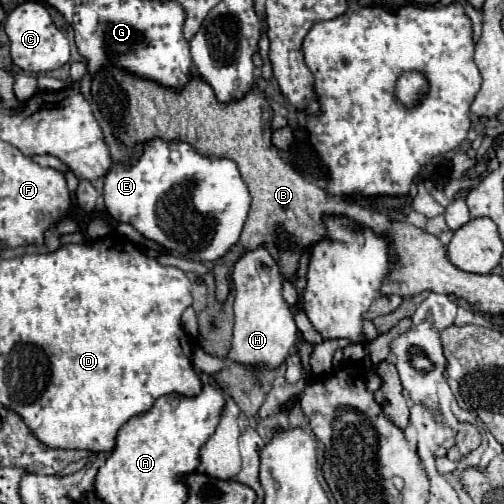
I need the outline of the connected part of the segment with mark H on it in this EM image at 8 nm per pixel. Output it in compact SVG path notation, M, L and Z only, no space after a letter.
M266 248L246 252L234 266L234 338L230 348L230 360L248 368L280 368L288 356L288 350L296 344L298 328L290 314L288 304L282 298L282 278L278 264Z

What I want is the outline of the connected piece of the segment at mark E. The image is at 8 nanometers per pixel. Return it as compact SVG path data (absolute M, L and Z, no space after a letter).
M152 140L144 146L140 158L128 166L114 166L104 178L104 202L108 214L118 220L132 224L148 240L176 250L180 256L190 260L220 260L230 246L240 238L242 226L250 210L250 194L240 178L238 166L228 158L208 158L198 154L186 142Z

